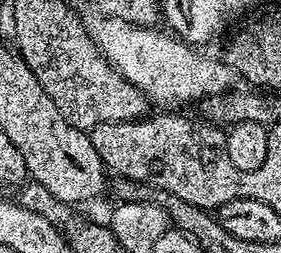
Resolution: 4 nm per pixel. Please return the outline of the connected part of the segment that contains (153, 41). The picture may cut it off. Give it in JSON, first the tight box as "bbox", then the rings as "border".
{"bbox":[86,19,234,105],"border":[[[99,19],[92,25],[89,23],[86,28],[96,49],[121,78],[130,81],[153,105],[188,104],[191,100],[204,99],[207,101],[209,98],[225,95],[233,87],[234,76],[227,63],[220,61],[219,64],[208,56],[199,56],[196,53],[199,51],[193,45],[185,44],[175,35],[167,31],[155,32],[155,27],[141,26],[135,22]]]}

